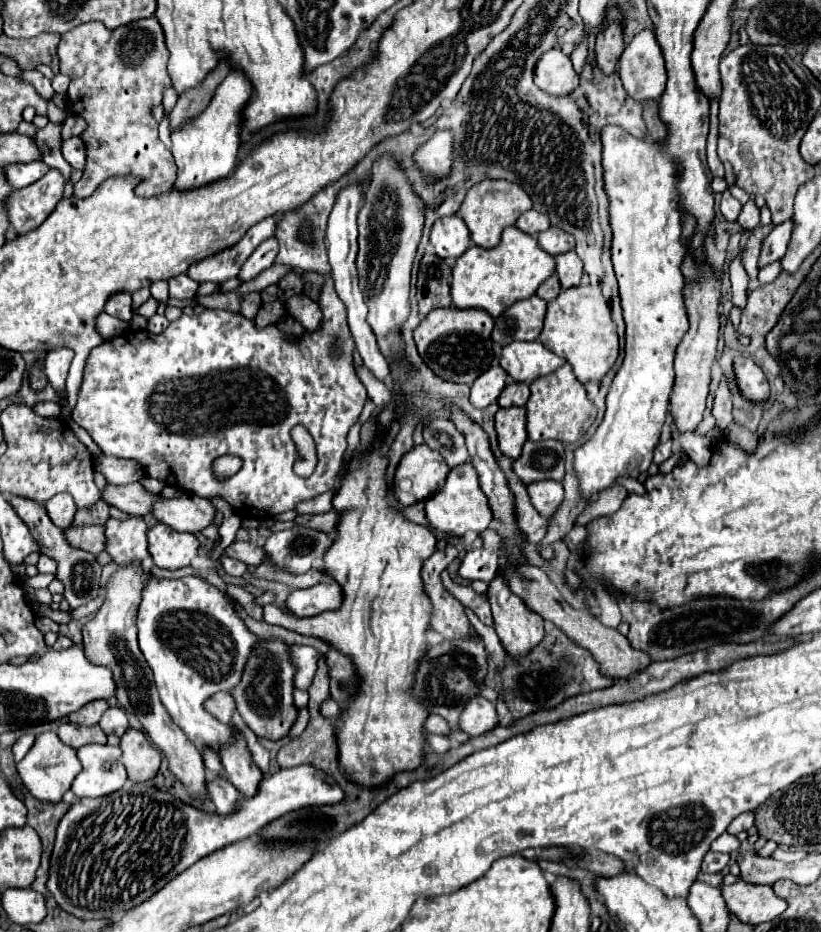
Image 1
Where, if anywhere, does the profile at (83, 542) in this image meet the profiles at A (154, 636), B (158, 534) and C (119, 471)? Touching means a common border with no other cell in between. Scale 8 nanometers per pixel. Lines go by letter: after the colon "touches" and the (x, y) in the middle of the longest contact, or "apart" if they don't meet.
A: apart
B: apart
C: apart

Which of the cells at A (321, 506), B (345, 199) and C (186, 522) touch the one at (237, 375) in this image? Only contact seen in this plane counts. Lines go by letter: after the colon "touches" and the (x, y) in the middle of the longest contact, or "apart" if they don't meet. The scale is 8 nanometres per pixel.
A: touches (314, 496)
B: touches (345, 311)
C: touches (192, 492)

